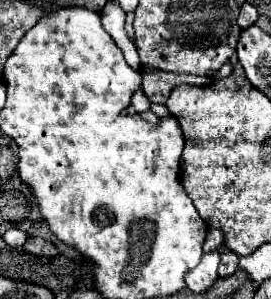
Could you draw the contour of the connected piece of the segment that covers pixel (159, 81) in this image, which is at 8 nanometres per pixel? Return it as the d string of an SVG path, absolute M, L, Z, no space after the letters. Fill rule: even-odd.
M143 67L142 73L142 90L151 103L165 103L167 97L169 97L169 93L177 85L181 85L181 83L187 83L187 85L207 85L207 83L211 83L211 77L169 75L169 73L163 73L161 70L148 67Z

